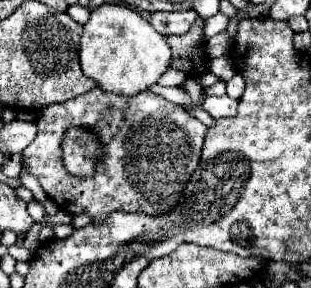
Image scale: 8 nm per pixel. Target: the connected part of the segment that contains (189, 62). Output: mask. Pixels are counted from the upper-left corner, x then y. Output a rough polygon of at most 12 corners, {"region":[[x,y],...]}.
{"region":[[205,21],[183,35],[165,35],[171,69],[201,77],[209,65]]}

